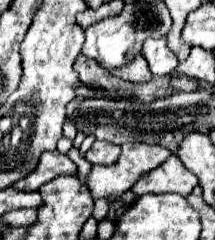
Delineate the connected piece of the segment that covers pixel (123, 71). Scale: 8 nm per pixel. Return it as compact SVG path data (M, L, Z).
M142 55L134 57L132 63L120 67L120 69L112 69L112 75L124 79L124 81L132 81L132 83L146 83L152 79L152 73L146 65L146 59Z

